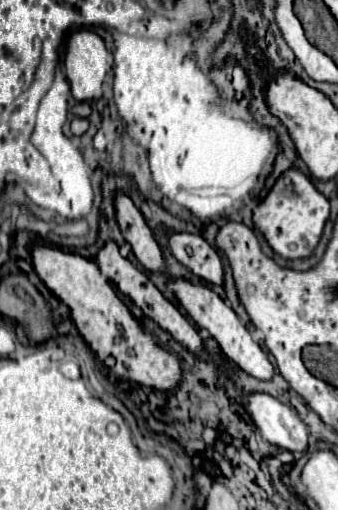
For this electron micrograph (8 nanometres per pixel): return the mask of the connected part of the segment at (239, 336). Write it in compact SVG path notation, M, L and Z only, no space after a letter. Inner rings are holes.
M171 280L169 282L171 290L175 292L175 296L179 298L181 306L187 310L187 314L193 318L193 322L199 328L205 328L219 344L219 348L223 350L223 354L235 362L241 370L245 370L249 376L257 378L257 380L271 380L273 378L273 364L269 362L267 354L259 348L259 344L251 338L249 330L241 324L239 316L233 312L233 308L225 306L225 302L207 286L203 284L191 284L187 280Z

